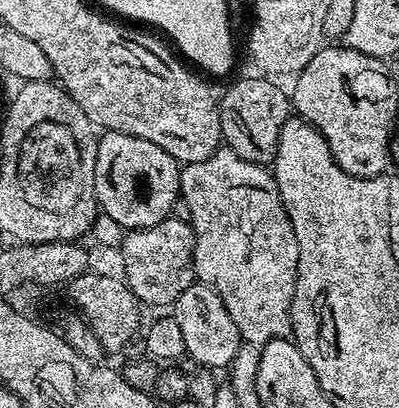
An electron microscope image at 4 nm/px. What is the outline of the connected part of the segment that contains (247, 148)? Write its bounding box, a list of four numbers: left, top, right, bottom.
[218,75,292,166]

